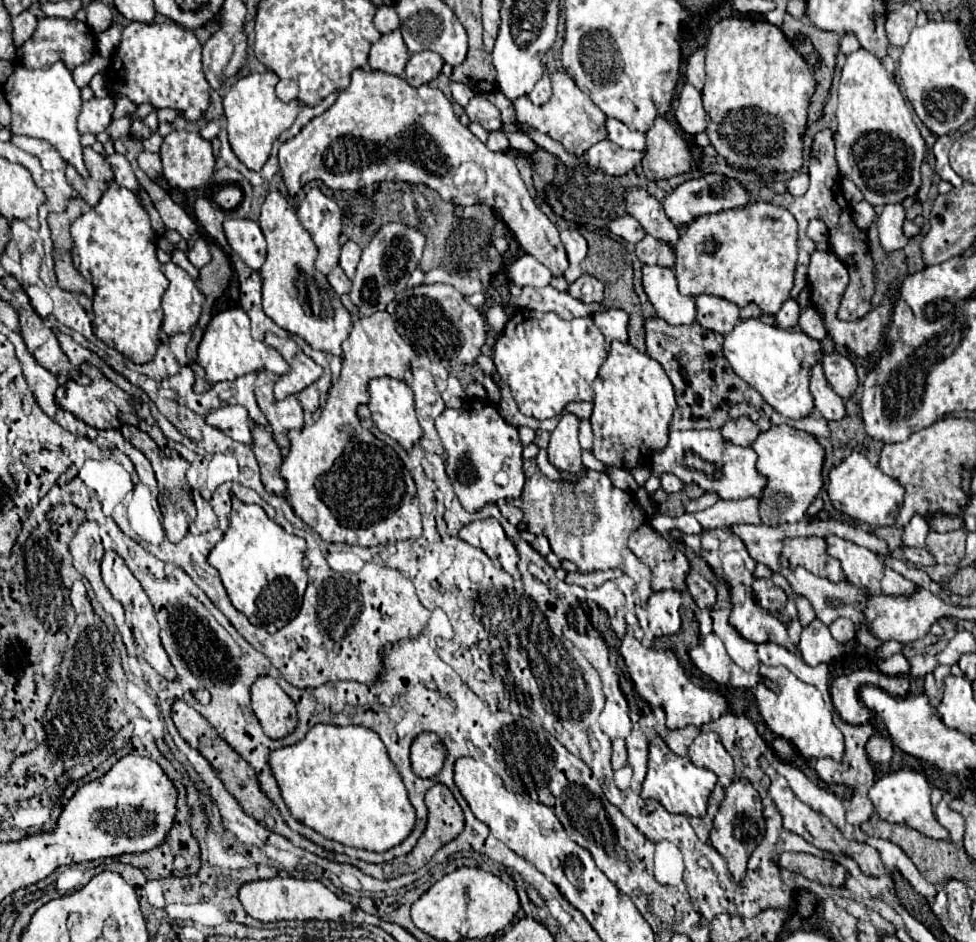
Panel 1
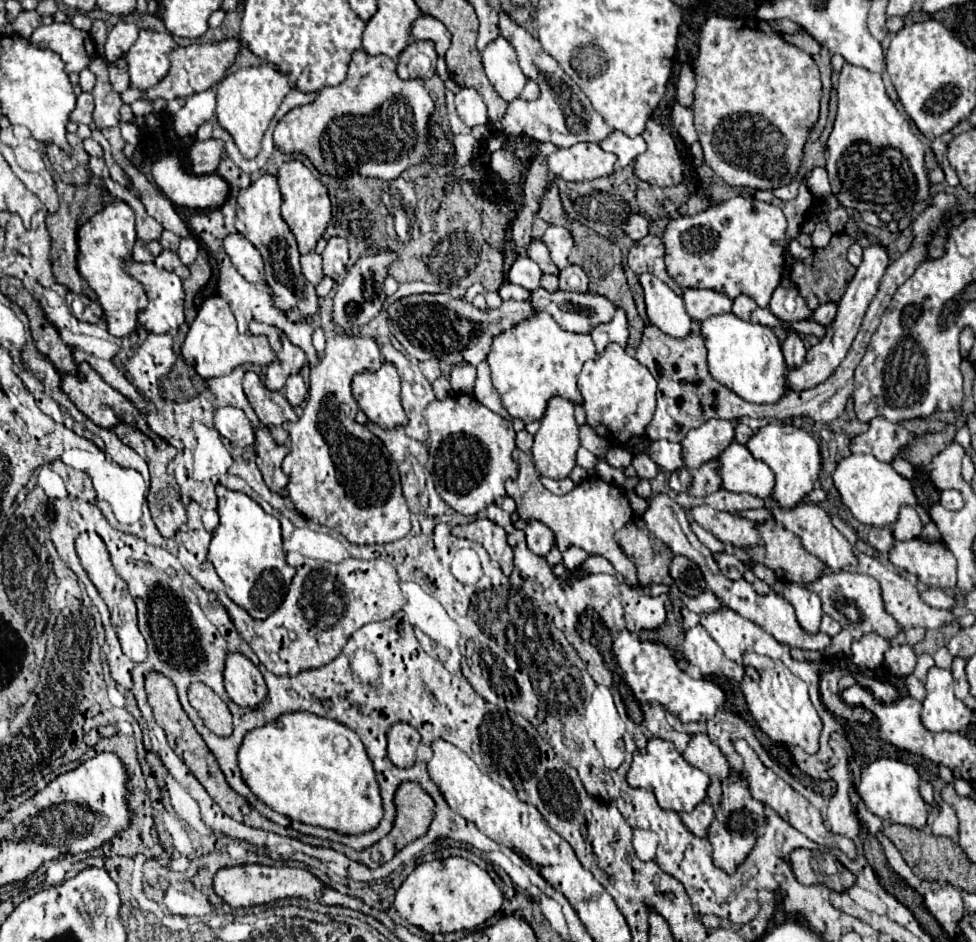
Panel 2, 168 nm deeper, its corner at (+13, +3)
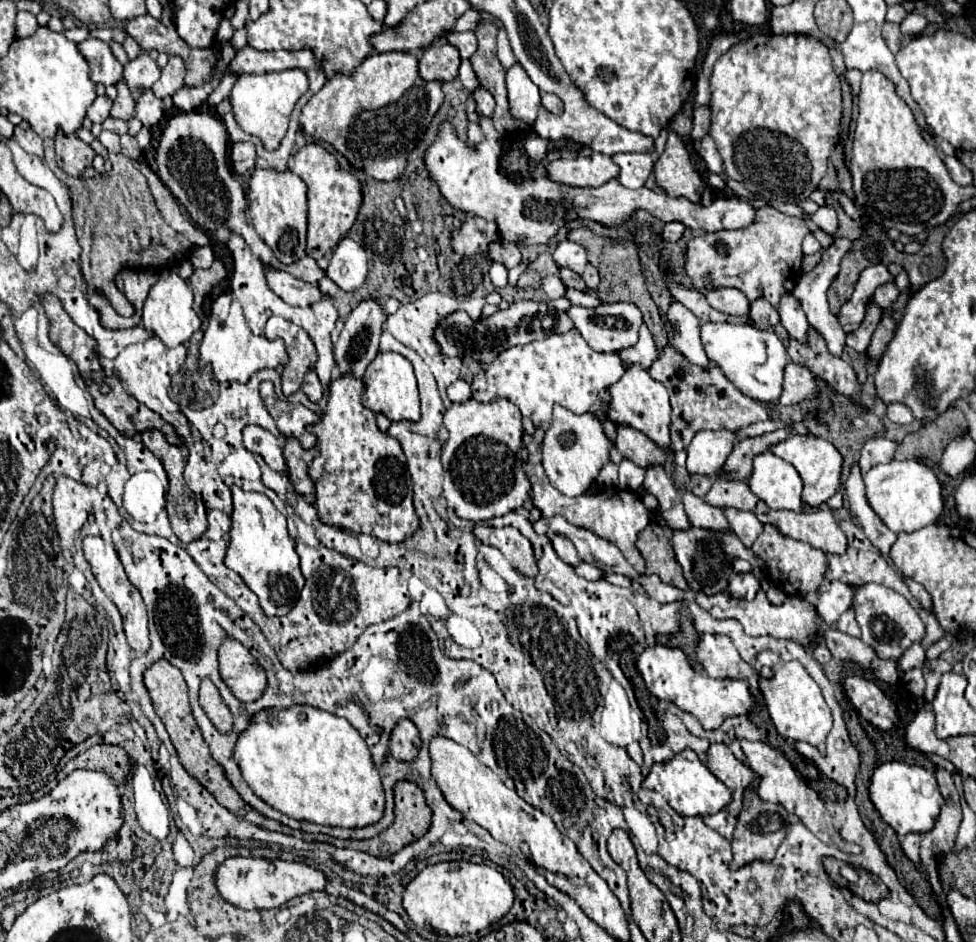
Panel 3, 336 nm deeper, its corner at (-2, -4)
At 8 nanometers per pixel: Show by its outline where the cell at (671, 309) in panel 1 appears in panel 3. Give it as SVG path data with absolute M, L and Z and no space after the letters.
M673 301L671 309L669 309L669 321L671 327L675 331L673 335L673 347L693 365L707 369L709 367L709 359L703 351L701 339L699 339L699 331L701 331L701 321L679 301Z

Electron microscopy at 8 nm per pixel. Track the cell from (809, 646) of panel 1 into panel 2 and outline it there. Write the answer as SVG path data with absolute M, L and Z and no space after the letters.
M786 584L782 596L794 606L796 620L800 622L802 630L806 634L816 634L820 628L820 618L822 618L820 598L814 592L808 592L800 584Z

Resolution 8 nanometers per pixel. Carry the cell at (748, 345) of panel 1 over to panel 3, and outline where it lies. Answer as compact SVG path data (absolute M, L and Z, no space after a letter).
M703 323L701 343L709 361L713 361L723 375L747 397L761 403L775 403L783 385L783 367L787 365L787 349L771 329L759 329L753 325L731 323Z

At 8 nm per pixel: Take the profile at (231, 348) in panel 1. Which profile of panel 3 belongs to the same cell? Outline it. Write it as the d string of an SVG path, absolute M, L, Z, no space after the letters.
M225 293L215 299L209 315L209 325L201 343L201 367L211 367L217 381L239 381L247 383L249 377L261 369L275 369L287 363L287 351L283 339L269 341L263 335L253 335L245 323L239 301Z

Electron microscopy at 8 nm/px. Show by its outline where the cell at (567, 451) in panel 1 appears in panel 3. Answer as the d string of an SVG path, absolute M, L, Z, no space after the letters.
M555 405L553 407L553 423L545 431L541 451L543 451L543 467L555 489L569 497L583 495L591 483L595 483L601 467L609 463L611 439L603 431L603 421L593 413L575 415L569 409Z

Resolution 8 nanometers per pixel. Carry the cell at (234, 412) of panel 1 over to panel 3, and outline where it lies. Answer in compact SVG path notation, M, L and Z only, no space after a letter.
M245 427L243 445L249 451L261 455L273 471L287 473L287 463L285 463L283 451L279 447L279 441L269 431L263 431L263 427Z

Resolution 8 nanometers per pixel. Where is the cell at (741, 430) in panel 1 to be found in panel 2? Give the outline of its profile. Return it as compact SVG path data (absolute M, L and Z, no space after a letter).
M708 420L700 428L688 432L680 442L684 448L684 464L688 470L696 470L700 464L714 460L734 442L734 426L728 420Z

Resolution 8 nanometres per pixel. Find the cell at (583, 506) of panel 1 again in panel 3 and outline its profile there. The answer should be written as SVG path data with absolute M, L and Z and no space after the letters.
M523 435L525 447L529 451L527 463L525 463L525 473L533 485L533 505L541 511L543 517L551 517L551 515L563 515L569 523L575 523L579 527L587 527L591 531L595 531L599 537L615 543L621 553L625 555L625 559L633 565L633 569L643 575L645 573L645 561L641 557L641 553L635 547L637 541L637 533L643 531L649 523L649 511L645 509L645 505L641 503L641 497L633 491L599 491L597 495L579 495L579 497L567 497L563 493L559 493L547 479L543 465L541 465L541 447L539 443L533 439L533 435Z

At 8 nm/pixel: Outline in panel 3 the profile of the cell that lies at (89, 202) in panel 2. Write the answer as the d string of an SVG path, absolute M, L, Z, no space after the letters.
M112 153L108 158L112 163L111 173L93 178L68 177L66 183L71 190L72 217L78 243L82 248L79 259L82 276L91 289L97 287L105 293L111 307L119 315L131 317L135 315L135 307L117 289L113 281L115 275L125 267L159 269L177 265L189 257L193 245L177 231L169 231L169 225L163 221L149 191L145 175L135 169L133 162L123 154Z

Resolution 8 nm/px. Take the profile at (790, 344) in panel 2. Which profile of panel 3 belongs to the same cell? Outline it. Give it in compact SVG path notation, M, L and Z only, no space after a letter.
M783 293L777 309L779 309L781 323L783 323L783 327L787 329L787 333L789 333L793 339L797 339L797 341L807 339L807 327L809 327L809 323L807 323L805 311L801 309L801 305L799 305L799 301L793 297L793 293Z

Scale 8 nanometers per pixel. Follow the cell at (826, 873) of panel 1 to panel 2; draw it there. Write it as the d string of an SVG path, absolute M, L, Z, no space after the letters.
M792 850L788 854L790 868L800 884L822 884L830 890L844 892L854 876L840 866L832 854L824 854L818 850Z

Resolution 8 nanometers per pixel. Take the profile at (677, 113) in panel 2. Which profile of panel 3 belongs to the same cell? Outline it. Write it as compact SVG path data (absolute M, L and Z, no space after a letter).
M707 135L707 137L701 141L701 145L699 145L699 155L703 157L703 161L705 161L705 165L707 165L707 169L709 169L711 173L717 173L717 175L723 173L723 159L721 159L721 155L719 155L719 151L717 151L715 141L711 139L711 135Z

